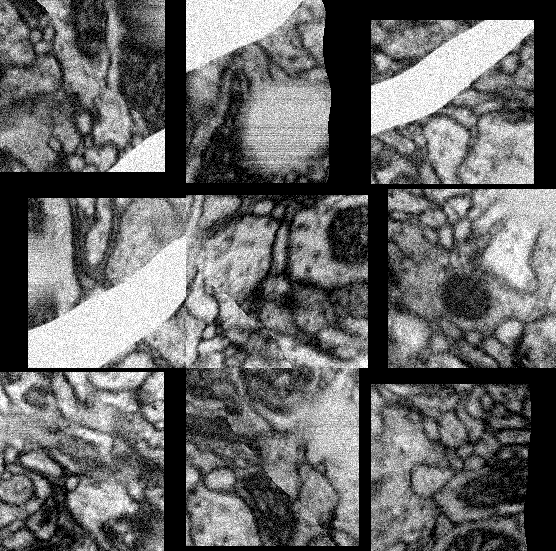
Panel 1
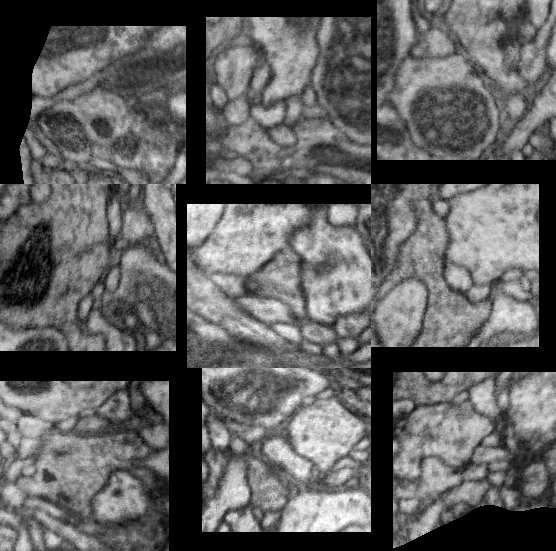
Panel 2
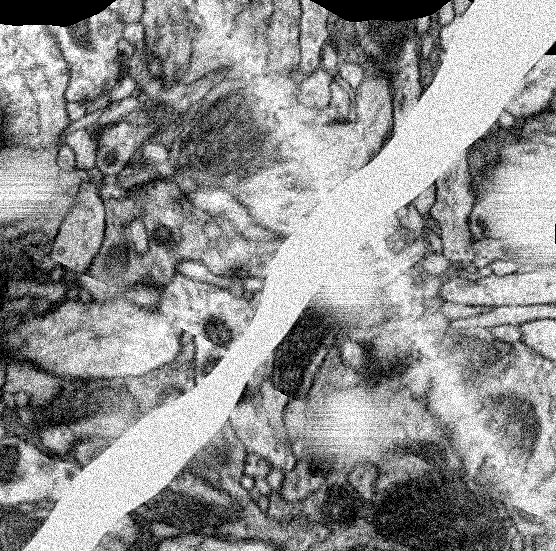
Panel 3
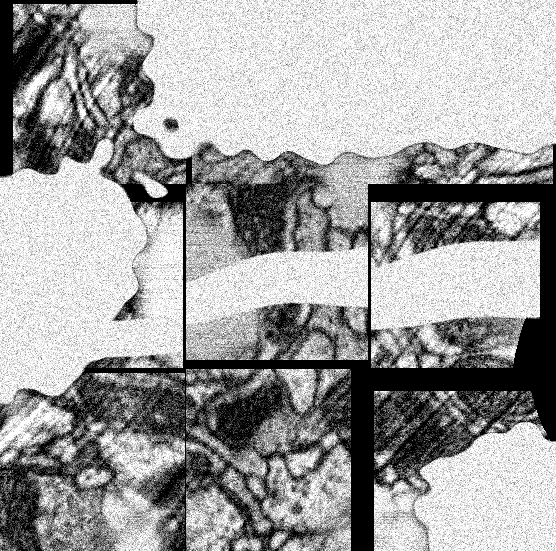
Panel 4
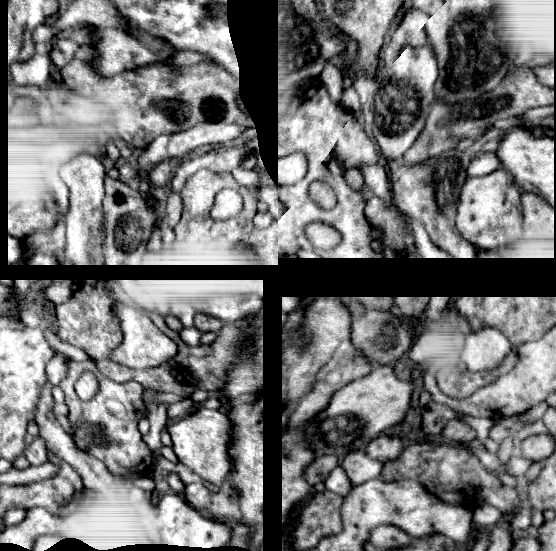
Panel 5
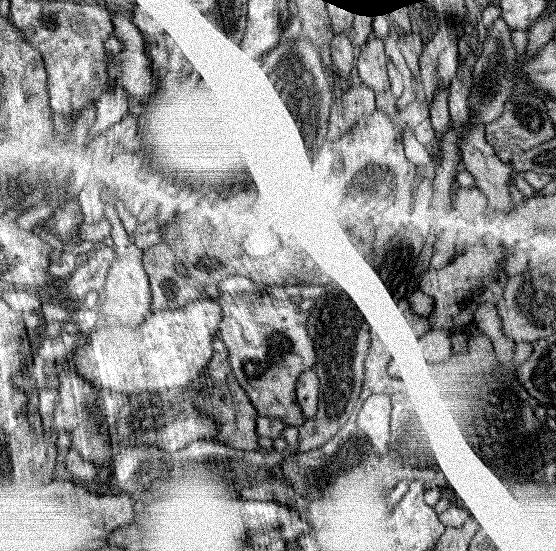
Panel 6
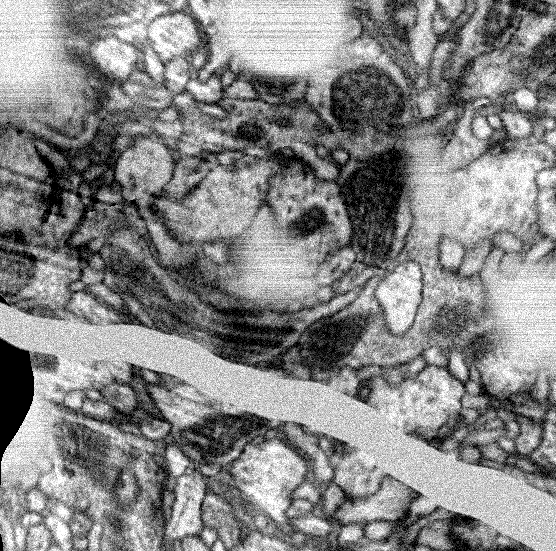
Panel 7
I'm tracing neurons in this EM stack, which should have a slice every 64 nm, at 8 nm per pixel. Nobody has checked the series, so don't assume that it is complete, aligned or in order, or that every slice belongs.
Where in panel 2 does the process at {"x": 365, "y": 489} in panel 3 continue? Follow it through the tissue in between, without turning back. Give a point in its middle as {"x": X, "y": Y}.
{"x": 398, "y": 321}

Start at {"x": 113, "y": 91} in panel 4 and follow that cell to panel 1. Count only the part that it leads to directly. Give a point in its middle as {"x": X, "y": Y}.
{"x": 75, "y": 163}

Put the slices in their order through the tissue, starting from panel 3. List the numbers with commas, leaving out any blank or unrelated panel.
3, 6, 4, 7, 2, 1, 5

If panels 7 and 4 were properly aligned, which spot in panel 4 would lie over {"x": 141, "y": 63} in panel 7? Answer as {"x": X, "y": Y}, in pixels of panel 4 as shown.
{"x": 78, "y": 100}

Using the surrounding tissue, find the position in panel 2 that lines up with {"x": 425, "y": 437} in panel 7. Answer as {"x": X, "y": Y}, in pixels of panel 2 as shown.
{"x": 442, "y": 469}

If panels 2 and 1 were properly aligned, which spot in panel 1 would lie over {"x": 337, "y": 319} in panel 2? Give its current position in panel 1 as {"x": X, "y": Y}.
{"x": 446, "y": 201}

